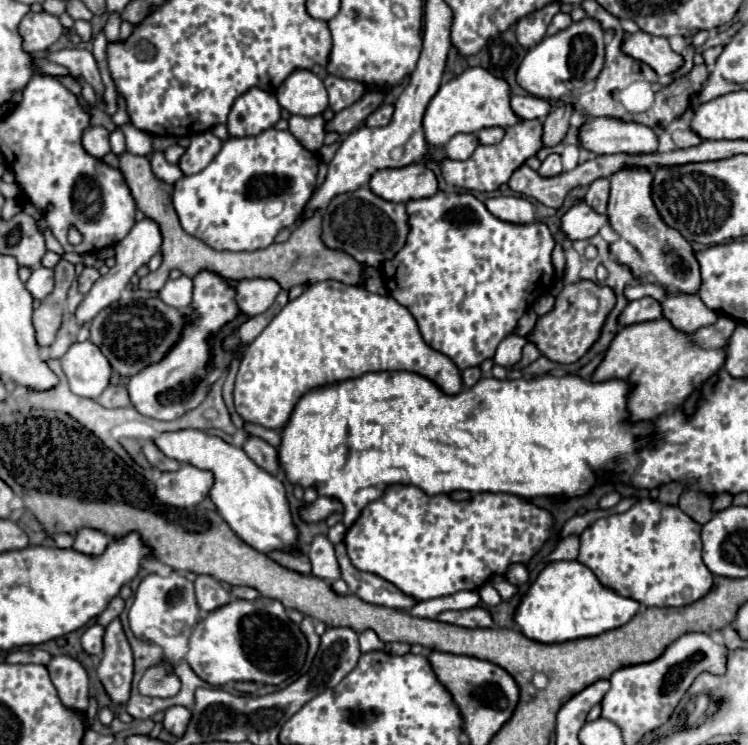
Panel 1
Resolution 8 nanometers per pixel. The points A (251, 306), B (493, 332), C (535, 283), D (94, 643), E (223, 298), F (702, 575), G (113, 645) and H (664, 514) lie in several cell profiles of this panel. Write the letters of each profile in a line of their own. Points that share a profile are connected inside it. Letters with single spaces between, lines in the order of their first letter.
A
B C
D
E
F H
G

